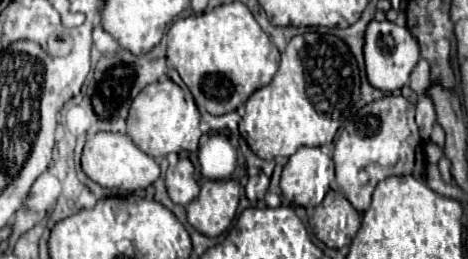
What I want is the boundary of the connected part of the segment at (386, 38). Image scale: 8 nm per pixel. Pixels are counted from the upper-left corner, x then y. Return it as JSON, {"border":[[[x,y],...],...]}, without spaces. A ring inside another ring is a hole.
{"border":[[[371,21],[365,31],[365,69],[369,83],[385,93],[401,89],[409,81],[409,73],[419,61],[417,39],[407,27],[399,27],[391,21]]]}

